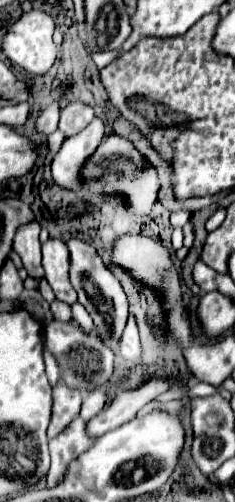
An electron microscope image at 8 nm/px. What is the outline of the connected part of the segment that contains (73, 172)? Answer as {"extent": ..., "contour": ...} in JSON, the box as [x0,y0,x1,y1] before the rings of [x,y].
{"extent":[51,119,105,189],"contour":[[[93,119],[81,133],[67,137],[51,161],[53,181],[65,189],[81,189],[81,163],[99,147],[105,135],[101,119]]]}

